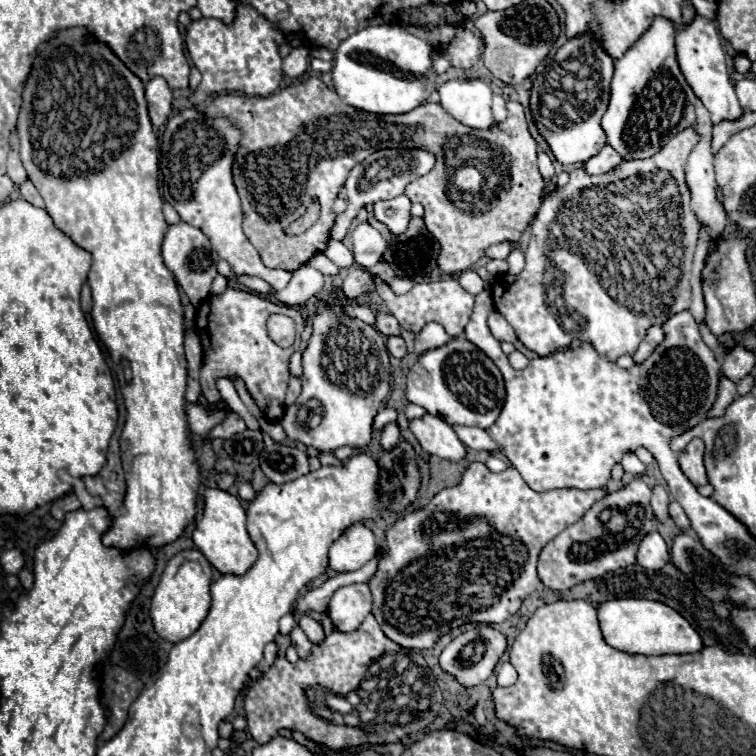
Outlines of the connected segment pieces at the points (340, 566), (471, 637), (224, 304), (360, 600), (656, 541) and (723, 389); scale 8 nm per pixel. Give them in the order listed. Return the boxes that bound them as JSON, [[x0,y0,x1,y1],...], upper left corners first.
[[328,524,376,572],[440,626,506,688],[196,288,306,422],[328,584,372,632],[636,532,670,570],[708,378,736,416]]

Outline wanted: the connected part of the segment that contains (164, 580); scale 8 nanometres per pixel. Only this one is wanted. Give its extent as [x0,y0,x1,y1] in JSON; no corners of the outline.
[150,548,212,644]

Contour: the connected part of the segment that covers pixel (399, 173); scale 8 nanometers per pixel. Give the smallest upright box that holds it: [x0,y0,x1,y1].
[346,150,434,218]

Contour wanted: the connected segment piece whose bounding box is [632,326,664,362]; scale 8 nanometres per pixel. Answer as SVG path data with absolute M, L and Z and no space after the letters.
M652 326L652 328L648 328L644 340L640 342L638 350L636 350L634 356L632 356L634 362L642 362L642 360L646 360L646 358L650 356L650 352L652 352L662 340L664 340L664 332L662 332L660 326Z

